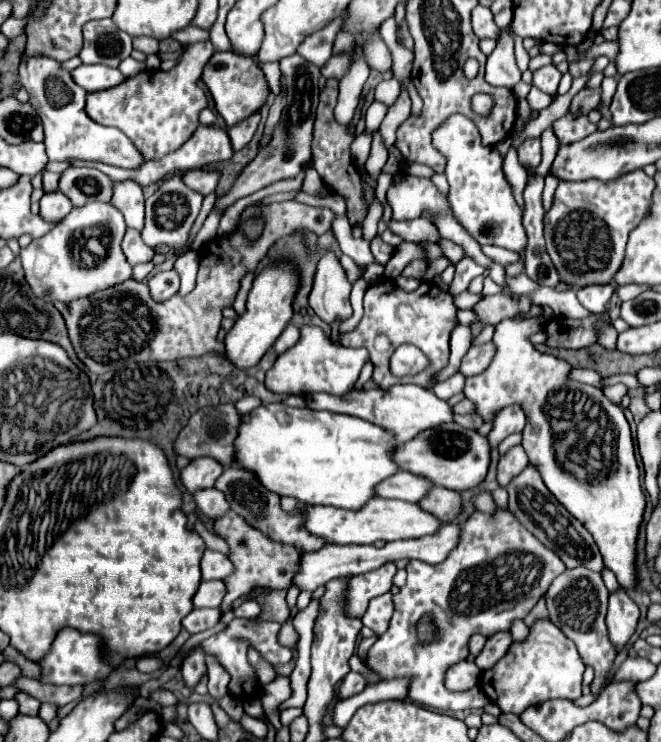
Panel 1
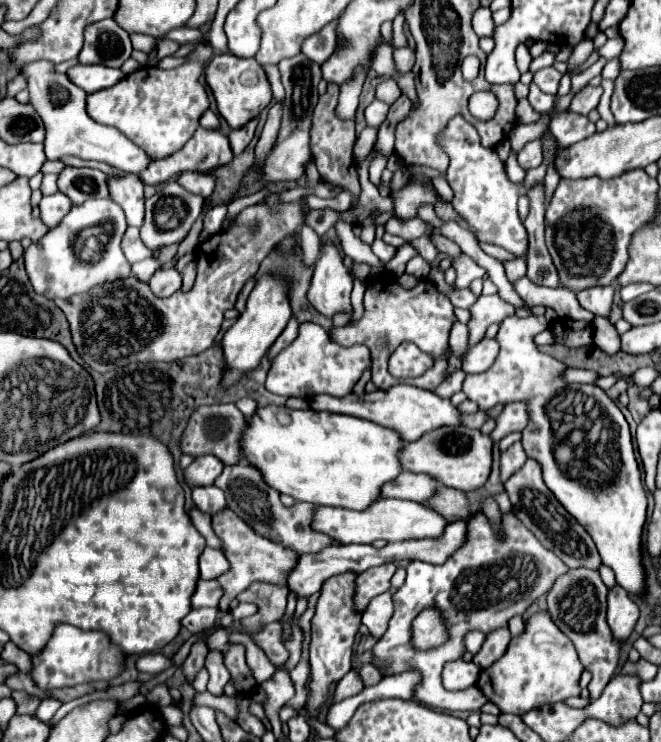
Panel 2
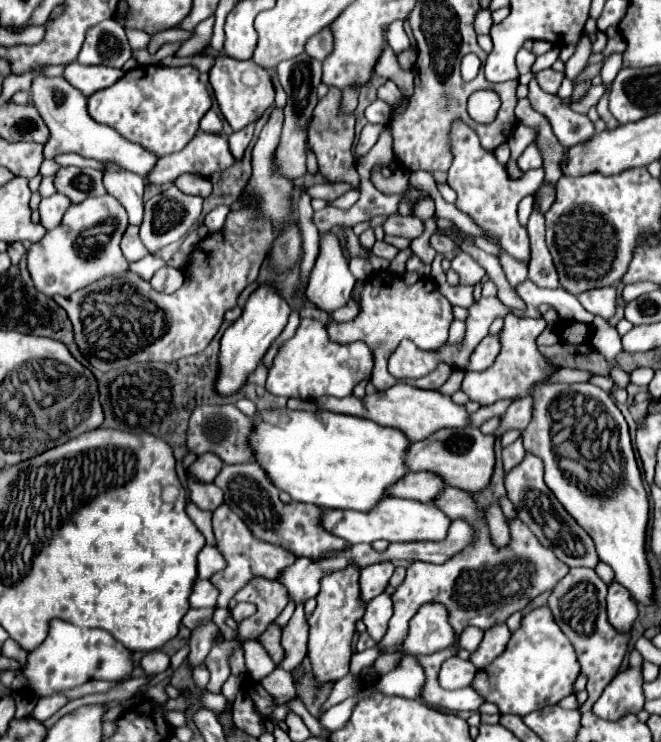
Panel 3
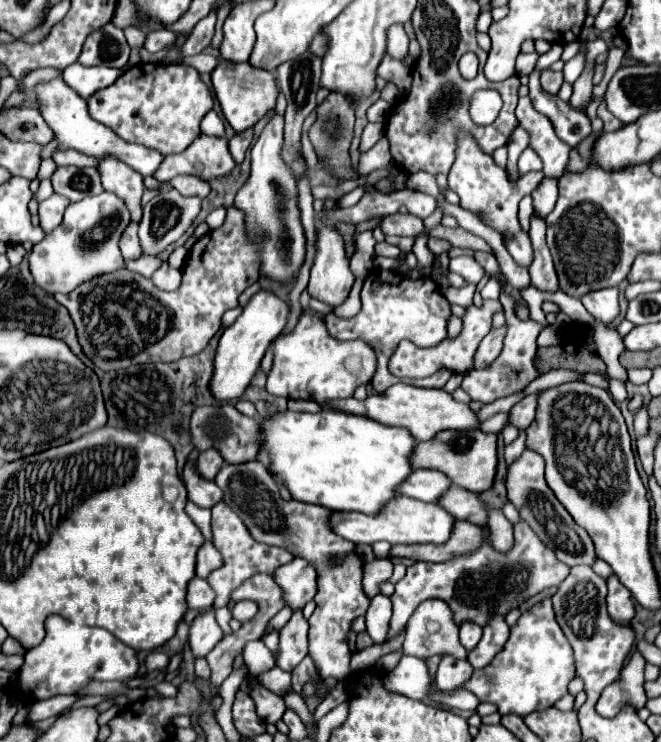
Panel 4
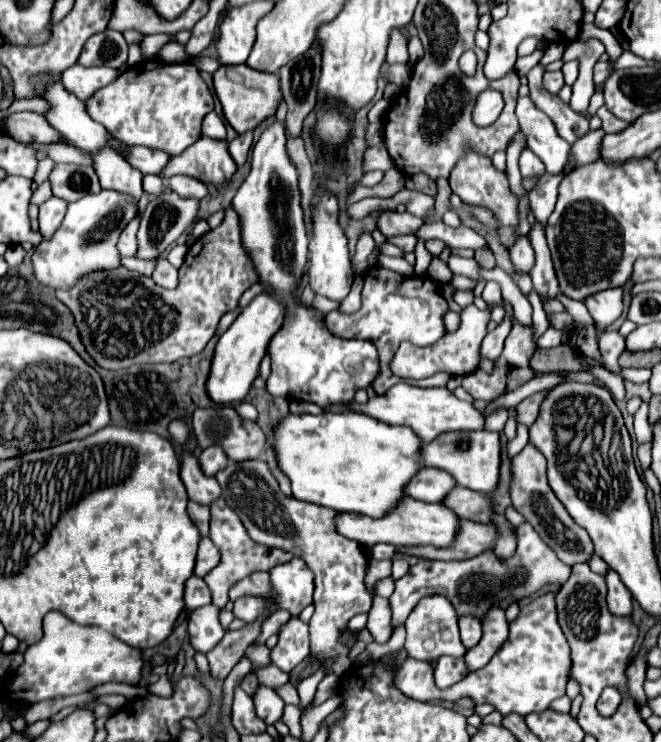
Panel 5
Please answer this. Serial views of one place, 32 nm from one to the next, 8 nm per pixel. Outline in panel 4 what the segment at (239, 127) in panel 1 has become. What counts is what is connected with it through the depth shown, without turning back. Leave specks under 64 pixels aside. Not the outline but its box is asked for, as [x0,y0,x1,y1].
[230,128,252,164]

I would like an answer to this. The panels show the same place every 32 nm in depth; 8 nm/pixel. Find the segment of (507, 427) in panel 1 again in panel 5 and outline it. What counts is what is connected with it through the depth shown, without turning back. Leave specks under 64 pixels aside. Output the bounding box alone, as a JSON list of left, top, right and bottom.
[516,390,548,426]

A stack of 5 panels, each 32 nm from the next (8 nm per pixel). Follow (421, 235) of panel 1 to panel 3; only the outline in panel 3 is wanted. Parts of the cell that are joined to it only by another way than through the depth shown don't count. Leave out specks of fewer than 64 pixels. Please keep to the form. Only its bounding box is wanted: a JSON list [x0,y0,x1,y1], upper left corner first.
[384,214,424,240]

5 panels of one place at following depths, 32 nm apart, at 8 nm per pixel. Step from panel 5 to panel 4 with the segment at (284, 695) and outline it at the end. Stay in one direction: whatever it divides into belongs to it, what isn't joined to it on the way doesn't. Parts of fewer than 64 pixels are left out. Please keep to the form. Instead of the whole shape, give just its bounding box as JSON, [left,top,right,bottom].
[283,691,312,724]

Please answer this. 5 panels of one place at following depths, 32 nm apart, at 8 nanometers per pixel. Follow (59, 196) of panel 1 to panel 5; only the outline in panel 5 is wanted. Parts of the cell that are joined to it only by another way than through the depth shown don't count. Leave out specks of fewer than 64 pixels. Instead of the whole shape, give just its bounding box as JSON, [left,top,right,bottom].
[38,196,68,238]

